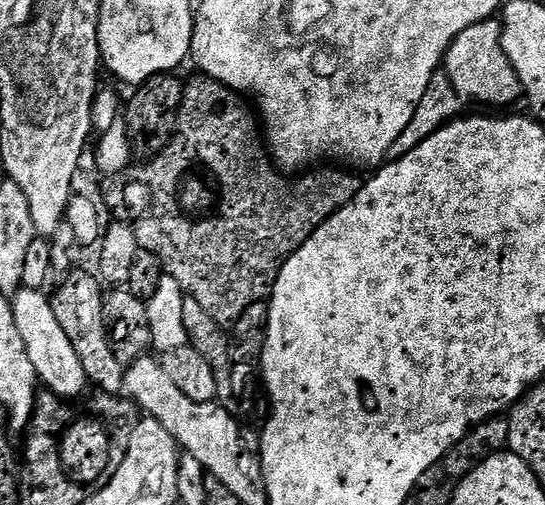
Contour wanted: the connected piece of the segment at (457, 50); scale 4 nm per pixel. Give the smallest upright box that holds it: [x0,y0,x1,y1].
[443,18,522,109]

